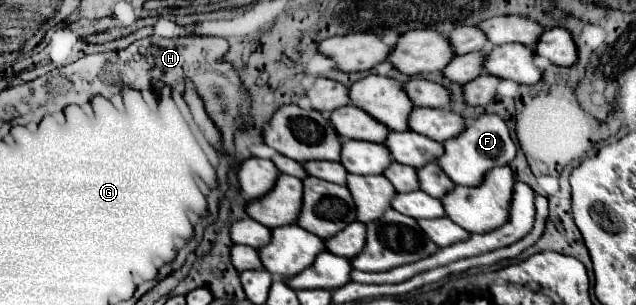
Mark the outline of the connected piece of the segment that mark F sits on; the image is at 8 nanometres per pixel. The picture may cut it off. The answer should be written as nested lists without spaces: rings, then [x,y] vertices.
[[[482,115],[476,121],[468,123],[462,135],[444,143],[444,155],[438,157],[438,163],[452,181],[464,181],[464,185],[472,187],[484,181],[484,173],[488,173],[488,169],[508,165],[514,159],[514,155],[516,145],[510,139],[506,123],[498,115]]]

